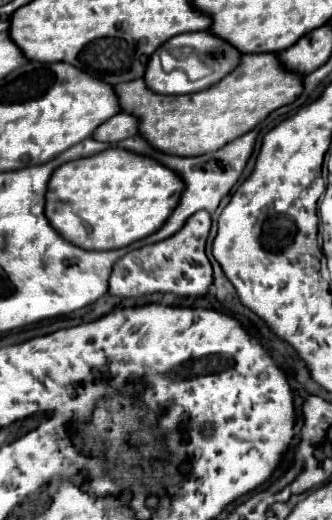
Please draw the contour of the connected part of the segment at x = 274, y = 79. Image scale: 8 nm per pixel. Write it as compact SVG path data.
M249 54L243 56L233 74L225 76L211 88L185 96L163 96L151 92L143 80L131 80L113 86L121 112L133 114L139 120L139 134L159 152L177 156L197 156L215 152L237 136L257 126L269 112L293 102L301 90L303 76L285 72L277 54Z

